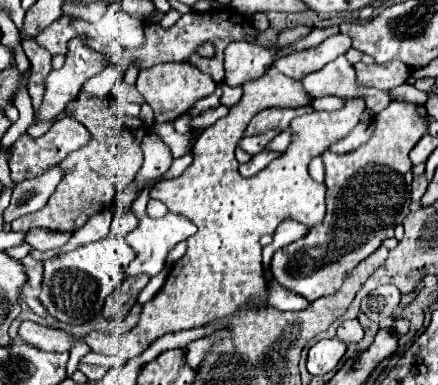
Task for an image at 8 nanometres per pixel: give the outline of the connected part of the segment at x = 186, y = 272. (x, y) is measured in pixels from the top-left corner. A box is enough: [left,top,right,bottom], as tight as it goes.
[18,67,366,361]

